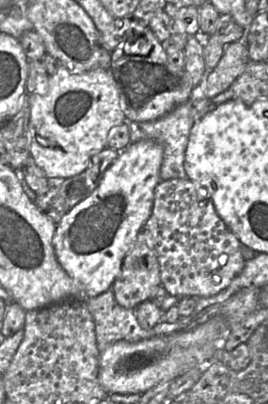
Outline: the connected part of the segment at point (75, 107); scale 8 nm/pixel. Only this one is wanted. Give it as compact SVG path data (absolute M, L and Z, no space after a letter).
M59 65L57 72L42 85L41 94L29 95L29 151L35 163L47 178L69 178L83 172L94 155L107 147L109 133L113 128L127 122L120 107L119 91L111 69L96 69L73 74Z

